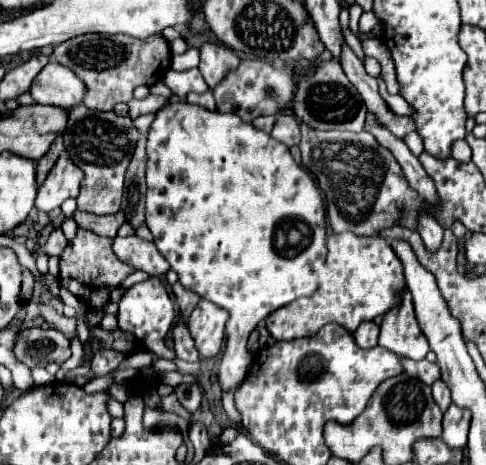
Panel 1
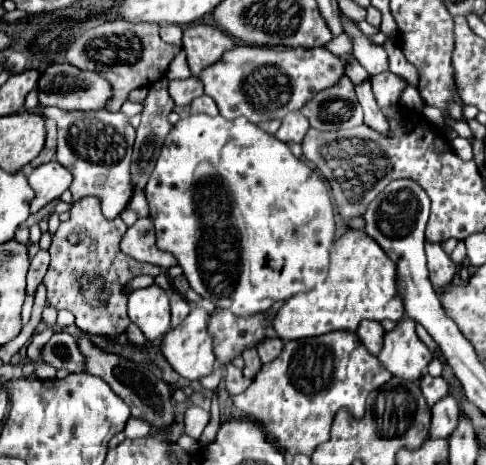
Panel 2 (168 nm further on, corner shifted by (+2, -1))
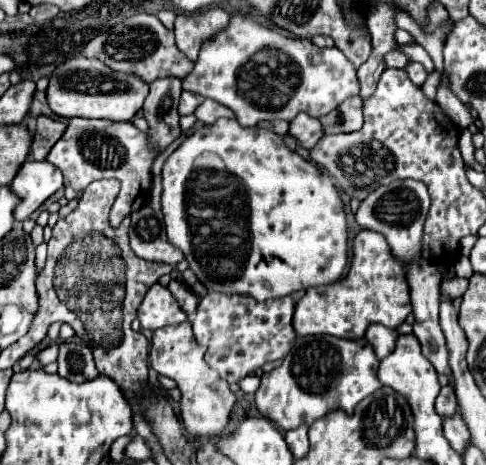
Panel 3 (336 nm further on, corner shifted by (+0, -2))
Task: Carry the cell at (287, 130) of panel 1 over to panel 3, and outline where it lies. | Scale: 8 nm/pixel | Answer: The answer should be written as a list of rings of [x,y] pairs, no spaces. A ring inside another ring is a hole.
[[[298,113],[292,121],[290,121],[290,129],[288,135],[298,139],[298,143],[304,149],[310,149],[312,145],[316,145],[316,141],[322,137],[322,125],[318,119],[310,117],[308,113]]]

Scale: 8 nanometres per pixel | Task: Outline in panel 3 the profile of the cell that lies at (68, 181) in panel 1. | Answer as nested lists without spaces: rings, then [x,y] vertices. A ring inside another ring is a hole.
[[[26,161],[10,185],[10,189],[22,199],[22,203],[16,207],[16,221],[28,219],[50,195],[62,189],[62,185],[62,173],[52,163]]]

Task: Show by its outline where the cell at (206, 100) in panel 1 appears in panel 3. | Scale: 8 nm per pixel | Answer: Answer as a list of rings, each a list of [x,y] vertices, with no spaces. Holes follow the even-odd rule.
[[[204,99],[204,103],[194,111],[194,115],[198,117],[200,123],[210,125],[220,117],[232,117],[232,111],[228,107],[224,107],[224,105],[220,105],[220,103],[212,101],[212,99]]]

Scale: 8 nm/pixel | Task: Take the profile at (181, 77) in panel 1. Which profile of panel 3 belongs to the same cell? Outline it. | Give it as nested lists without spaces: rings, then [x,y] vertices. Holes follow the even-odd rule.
[[[182,91],[180,107],[178,107],[180,115],[192,115],[192,113],[194,113],[194,109],[196,109],[202,101],[204,101],[204,99],[202,99],[200,95],[196,95],[196,93],[188,93],[188,91]]]

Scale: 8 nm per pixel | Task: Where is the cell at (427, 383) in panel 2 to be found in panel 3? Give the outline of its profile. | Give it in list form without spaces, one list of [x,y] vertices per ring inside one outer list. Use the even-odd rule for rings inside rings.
[[[442,387],[440,395],[436,397],[436,413],[440,413],[440,415],[452,415],[456,409],[458,409],[456,395],[452,393],[450,387]]]

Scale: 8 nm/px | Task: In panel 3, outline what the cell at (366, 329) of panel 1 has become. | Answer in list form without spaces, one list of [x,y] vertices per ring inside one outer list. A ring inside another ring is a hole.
[[[370,325],[366,329],[366,341],[374,347],[378,359],[384,359],[394,349],[396,337],[398,337],[396,329],[388,329],[384,325]]]

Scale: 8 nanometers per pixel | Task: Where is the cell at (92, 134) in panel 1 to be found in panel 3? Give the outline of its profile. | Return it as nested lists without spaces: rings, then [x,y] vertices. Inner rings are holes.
[[[76,117],[68,121],[64,135],[52,147],[46,161],[56,165],[64,175],[64,183],[78,193],[84,191],[94,179],[118,179],[122,187],[109,215],[110,225],[118,227],[126,215],[134,213],[150,199],[150,167],[156,155],[148,151],[146,143],[146,135],[138,131],[132,123]]]

